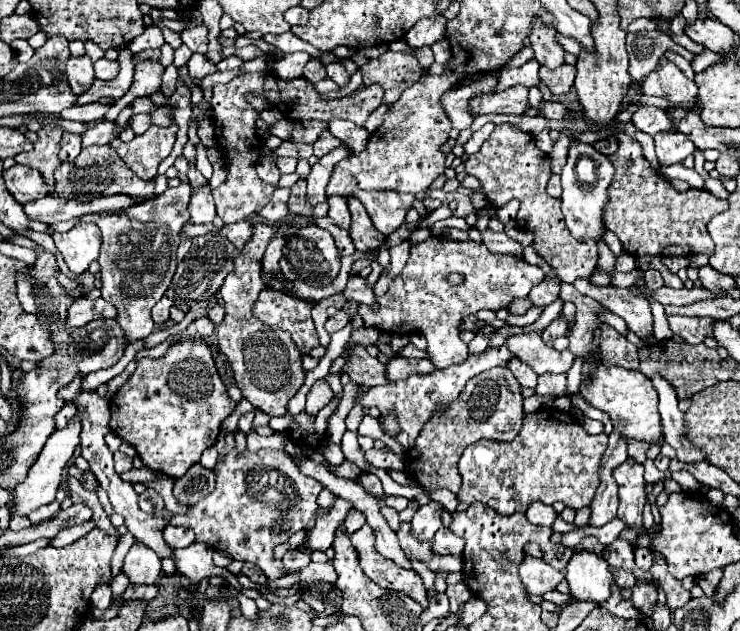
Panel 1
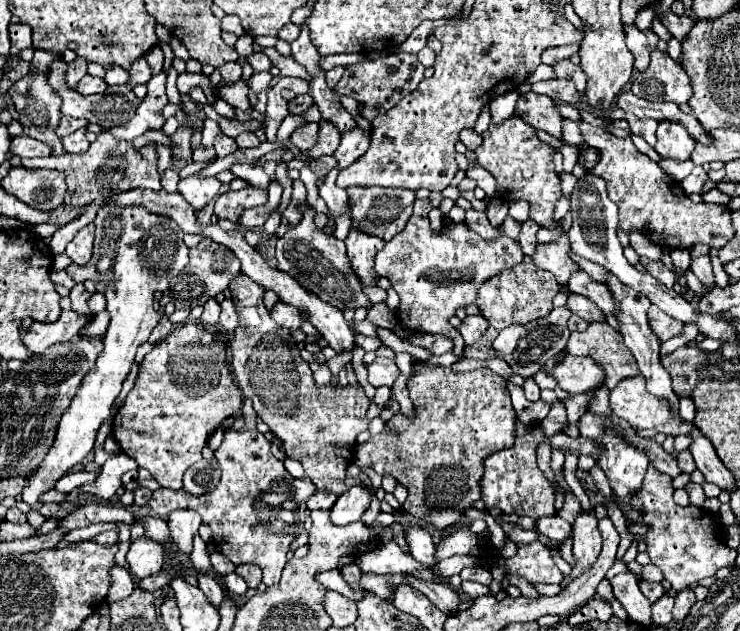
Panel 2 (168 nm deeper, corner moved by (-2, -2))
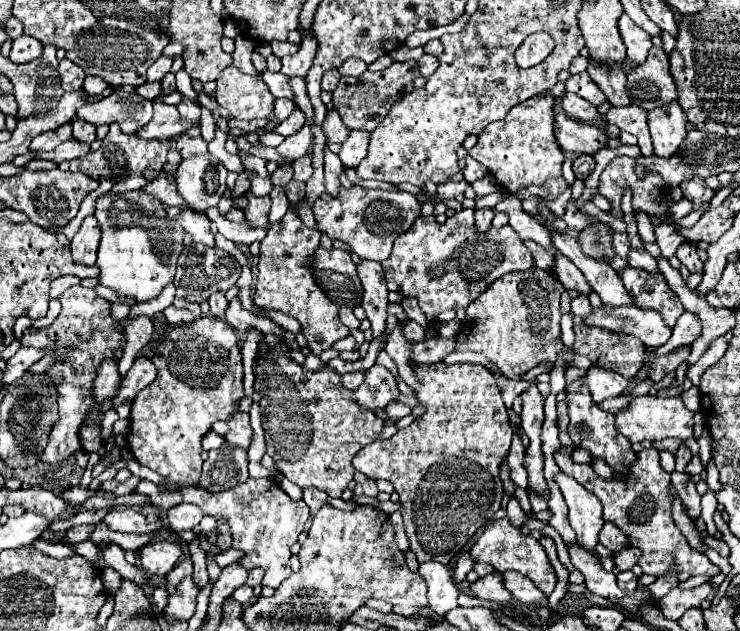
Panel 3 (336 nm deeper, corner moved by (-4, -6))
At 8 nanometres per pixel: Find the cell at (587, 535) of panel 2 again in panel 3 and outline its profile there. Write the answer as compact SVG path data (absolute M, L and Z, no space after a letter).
M562 471L556 475L556 483L560 485L566 505L570 509L568 519L576 533L578 545L596 553L598 535L604 525L600 501L590 491L586 491L576 479L572 479L570 475L566 475Z

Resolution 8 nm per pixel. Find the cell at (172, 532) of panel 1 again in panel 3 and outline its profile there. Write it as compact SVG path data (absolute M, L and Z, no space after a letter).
M176 505L168 511L168 523L174 531L188 531L202 521L204 513L196 505Z

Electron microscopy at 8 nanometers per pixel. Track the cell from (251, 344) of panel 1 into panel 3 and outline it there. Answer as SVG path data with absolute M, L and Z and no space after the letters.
M262 335L258 343L268 347L270 357L256 357L254 363L254 391L264 395L260 407L268 455L298 487L318 487L330 497L340 497L356 473L352 457L378 437L382 419L354 403L354 391L342 385L336 369L330 365L320 371L304 369L288 357L292 349L282 337L278 339L276 345L268 345Z

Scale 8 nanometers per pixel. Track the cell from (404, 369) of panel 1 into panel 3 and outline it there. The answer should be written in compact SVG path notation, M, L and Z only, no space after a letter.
M374 365L368 373L364 383L354 391L354 401L358 401L360 405L368 407L368 409L384 409L388 403L398 399L398 387L396 387L396 379L394 375L382 367L382 365Z

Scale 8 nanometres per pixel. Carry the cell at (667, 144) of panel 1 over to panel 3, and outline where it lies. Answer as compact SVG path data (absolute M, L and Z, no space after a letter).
M678 101L648 111L648 127L654 143L654 155L664 159L676 155L680 143L686 139L686 121L686 113L682 111Z

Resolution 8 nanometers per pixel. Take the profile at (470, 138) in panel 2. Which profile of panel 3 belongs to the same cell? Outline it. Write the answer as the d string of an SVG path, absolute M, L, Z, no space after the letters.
M466 155L466 167L464 167L464 179L468 183L474 183L476 179L482 179L484 175L488 175L486 167L482 167L476 159L472 159L470 155Z

